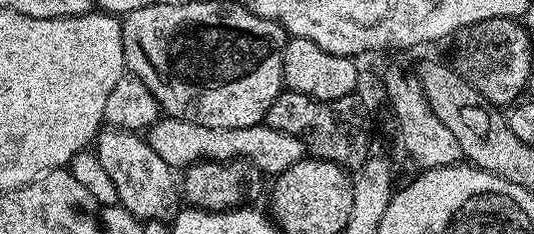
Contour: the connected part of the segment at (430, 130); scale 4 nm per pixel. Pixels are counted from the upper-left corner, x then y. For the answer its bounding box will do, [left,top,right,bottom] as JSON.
[383,68,464,169]

